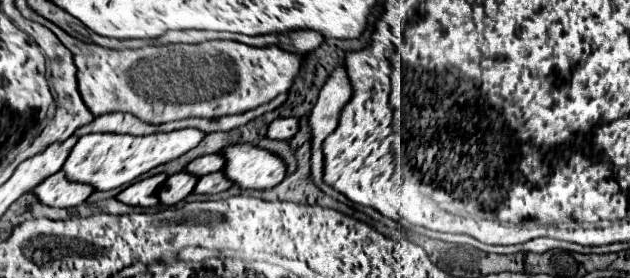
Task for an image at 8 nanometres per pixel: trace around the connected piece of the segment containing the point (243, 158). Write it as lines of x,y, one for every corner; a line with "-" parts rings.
230,145
224,153
224,175
242,189
272,189
286,177
286,165
280,157
254,145

